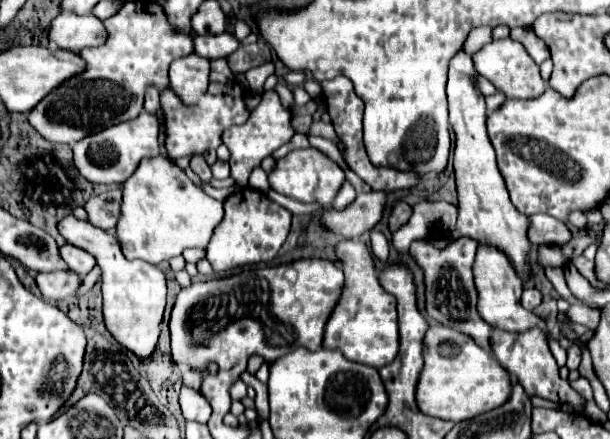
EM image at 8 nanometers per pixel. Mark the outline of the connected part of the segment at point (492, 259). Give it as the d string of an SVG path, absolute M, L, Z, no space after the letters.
M478 244L476 260L474 260L474 284L478 292L478 312L480 318L486 320L490 326L496 326L500 330L508 332L522 332L530 330L534 326L542 328L546 332L546 324L536 314L530 314L530 310L520 306L520 294L522 294L522 280L512 264L512 260L498 248L490 244Z

